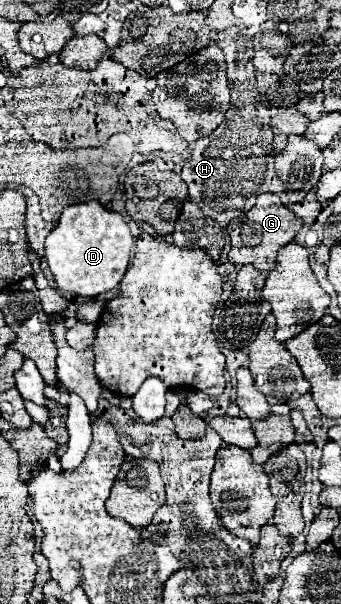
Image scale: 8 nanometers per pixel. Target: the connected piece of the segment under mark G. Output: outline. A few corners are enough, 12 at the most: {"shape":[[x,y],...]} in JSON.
{"shape":[[260,194],[228,226],[232,264],[276,268],[304,222],[280,196]]}

